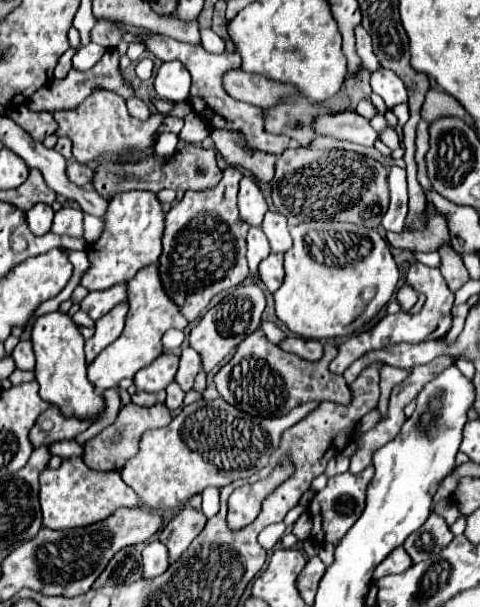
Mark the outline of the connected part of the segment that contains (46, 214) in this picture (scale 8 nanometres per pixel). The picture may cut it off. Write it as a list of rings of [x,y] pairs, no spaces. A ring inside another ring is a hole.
[[[36,204],[34,208],[30,208],[30,210],[26,212],[26,216],[28,216],[30,232],[32,232],[34,236],[42,236],[42,234],[50,232],[52,218],[54,218],[52,206],[48,206],[48,204]]]

